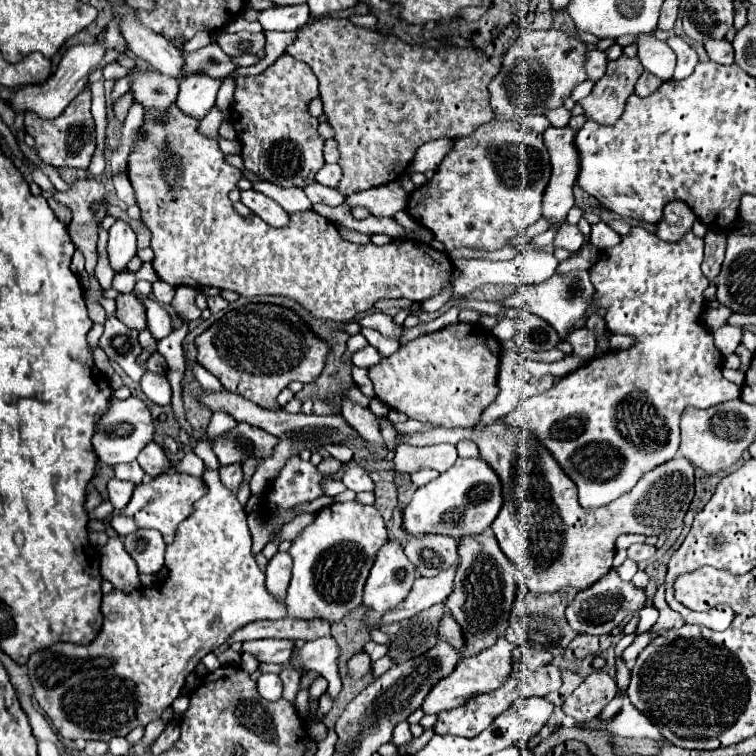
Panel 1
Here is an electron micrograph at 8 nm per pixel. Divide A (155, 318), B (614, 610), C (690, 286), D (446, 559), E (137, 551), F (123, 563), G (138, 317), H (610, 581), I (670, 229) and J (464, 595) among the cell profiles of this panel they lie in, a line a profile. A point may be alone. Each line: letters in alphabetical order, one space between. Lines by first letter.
A
B H
C
D
E
F
G
I
J

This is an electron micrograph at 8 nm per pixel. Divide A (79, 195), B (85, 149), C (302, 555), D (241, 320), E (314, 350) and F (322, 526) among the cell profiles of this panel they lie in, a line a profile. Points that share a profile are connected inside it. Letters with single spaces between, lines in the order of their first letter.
A
B
C F
D E

